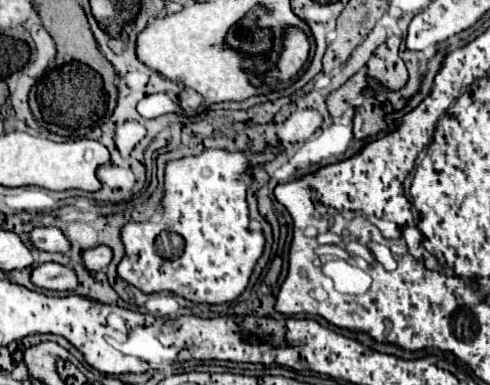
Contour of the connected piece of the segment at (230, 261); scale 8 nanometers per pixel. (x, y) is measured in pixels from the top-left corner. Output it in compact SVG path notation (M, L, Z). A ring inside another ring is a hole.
M207 149L197 157L167 163L163 217L159 223L127 223L121 229L125 257L117 265L117 275L143 293L171 291L205 305L221 305L237 299L247 287L251 271L265 247L263 233L249 231L245 191L251 175L245 171L249 165L267 163L275 153L275 149L265 149L263 153ZM165 231L177 235L181 243L169 249L167 245L157 245L157 237Z

